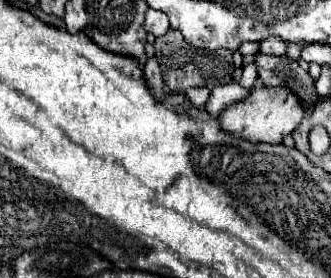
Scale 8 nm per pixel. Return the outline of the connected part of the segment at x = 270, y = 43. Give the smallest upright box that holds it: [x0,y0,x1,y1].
[259,36,287,56]

